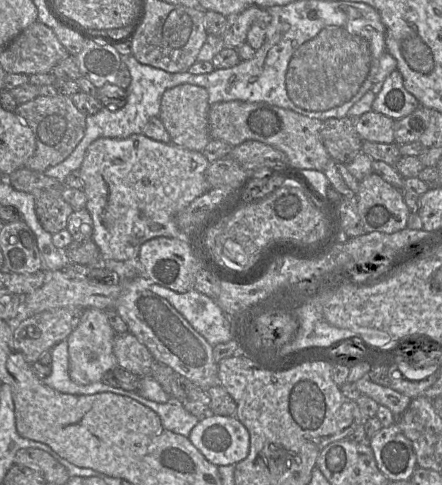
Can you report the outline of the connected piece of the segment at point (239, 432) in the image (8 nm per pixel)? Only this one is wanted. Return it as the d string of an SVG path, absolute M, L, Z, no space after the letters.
M208 413L199 419L188 439L216 466L235 465L249 453L249 432L235 416Z

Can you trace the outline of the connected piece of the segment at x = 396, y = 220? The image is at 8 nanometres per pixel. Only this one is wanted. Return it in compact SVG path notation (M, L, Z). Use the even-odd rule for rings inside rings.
M371 173L359 182L358 215L365 233L391 234L407 227L410 210L401 190Z

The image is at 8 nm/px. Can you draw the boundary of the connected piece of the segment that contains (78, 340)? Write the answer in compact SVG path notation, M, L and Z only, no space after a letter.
M88 308L83 312L81 320L68 336L69 375L77 384L89 385L104 380L105 375L115 367L117 358L113 351L115 331L108 321L106 311Z

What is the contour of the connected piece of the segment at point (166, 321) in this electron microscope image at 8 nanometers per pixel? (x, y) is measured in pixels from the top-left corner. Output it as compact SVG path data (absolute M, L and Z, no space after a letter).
M144 277L120 282L122 291L115 310L128 325L128 331L148 348L154 360L170 367L204 390L220 385L213 346L166 299L148 290L150 282Z

